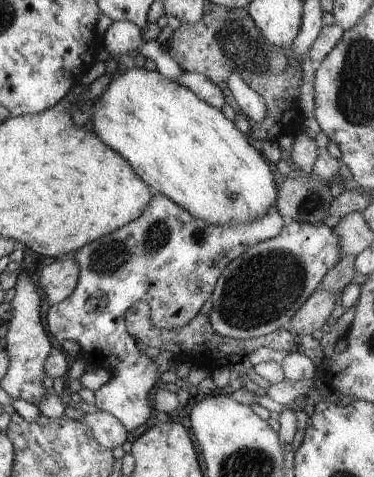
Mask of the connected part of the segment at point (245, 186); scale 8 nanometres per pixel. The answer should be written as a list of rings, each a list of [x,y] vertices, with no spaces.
[[[130,66],[116,78],[113,75],[110,75],[107,89],[91,103],[94,134],[130,164],[151,193],[164,194],[196,220],[214,225],[254,222],[275,205],[277,186],[266,157],[252,147],[248,136],[242,134],[220,109],[203,102],[192,90],[157,71]]]

